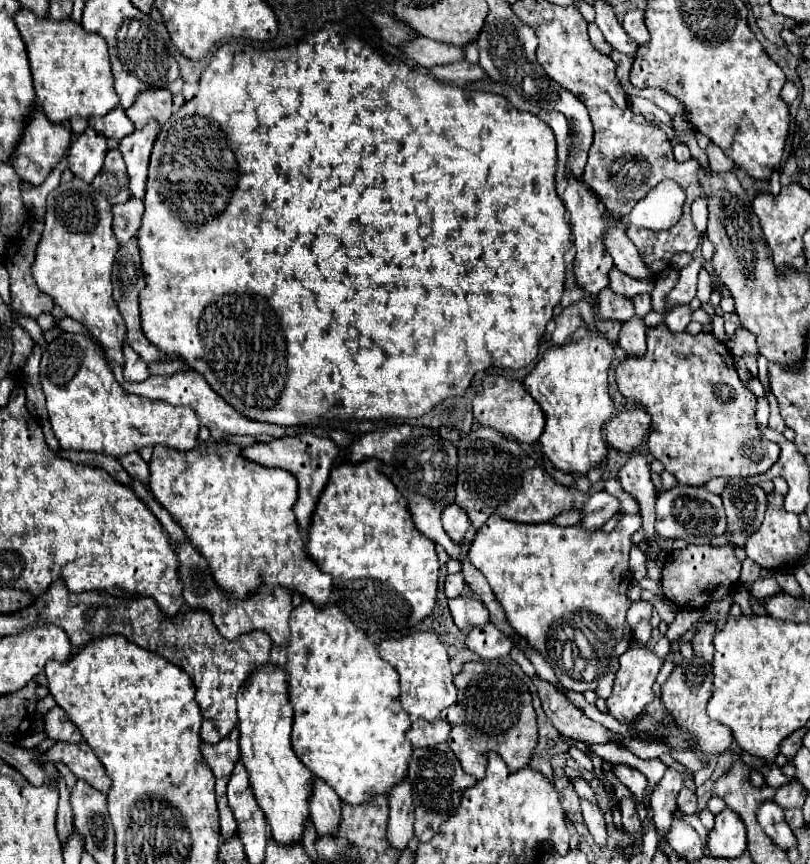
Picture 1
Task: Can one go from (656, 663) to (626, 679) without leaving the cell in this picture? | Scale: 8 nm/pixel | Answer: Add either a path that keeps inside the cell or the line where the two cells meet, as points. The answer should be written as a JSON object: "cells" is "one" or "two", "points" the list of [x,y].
{"cells":"one","points":[[626,678]]}

